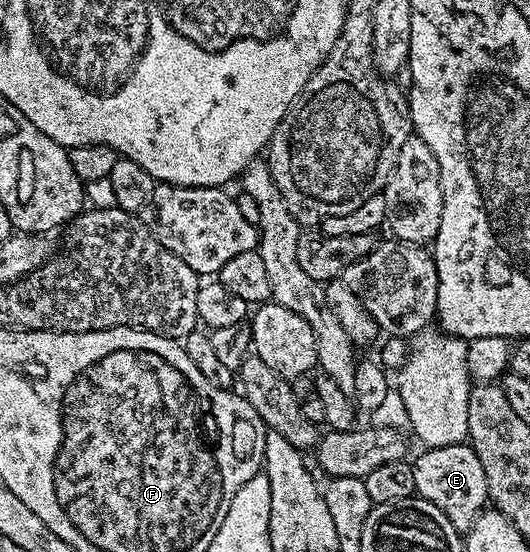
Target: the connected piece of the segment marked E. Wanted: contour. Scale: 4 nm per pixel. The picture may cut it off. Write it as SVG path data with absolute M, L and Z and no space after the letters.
M468 444L422 449L417 459L412 459L415 476L416 497L427 500L455 524L461 535L466 535L475 524L475 520L486 509L489 502L487 475L483 473L483 464L475 456L473 447Z

